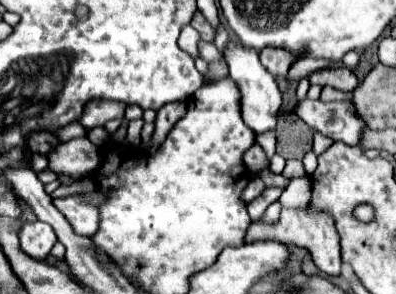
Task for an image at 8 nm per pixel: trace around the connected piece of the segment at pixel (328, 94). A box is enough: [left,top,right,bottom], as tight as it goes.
[319,87,352,102]

